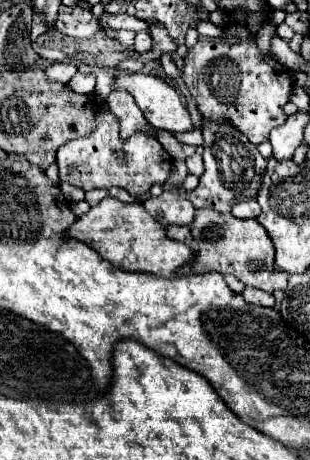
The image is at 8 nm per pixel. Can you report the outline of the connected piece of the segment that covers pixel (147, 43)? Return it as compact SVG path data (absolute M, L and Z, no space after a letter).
M137 33L135 37L135 51L137 53L147 53L153 47L153 39L149 37L149 33Z

